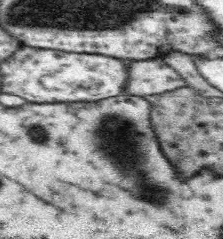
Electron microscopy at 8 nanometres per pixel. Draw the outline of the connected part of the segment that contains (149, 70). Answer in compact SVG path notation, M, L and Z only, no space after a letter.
M163 58L150 60L121 59L127 68L124 92L128 96L148 97L186 87L184 77L168 66Z

